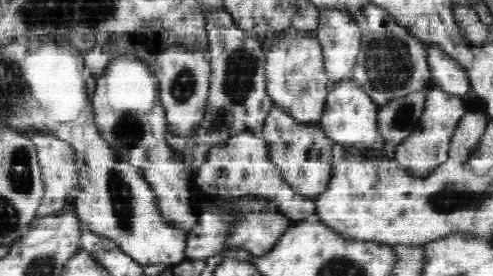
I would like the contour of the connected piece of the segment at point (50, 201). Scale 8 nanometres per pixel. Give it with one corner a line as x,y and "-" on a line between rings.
42,132
33,134
33,145
37,150
38,163
44,185
43,199
36,215
55,215
59,211
65,211
65,207
73,207
73,210
75,210
80,188
80,173
77,172
77,157
76,152
73,151
72,144
58,139
55,135

